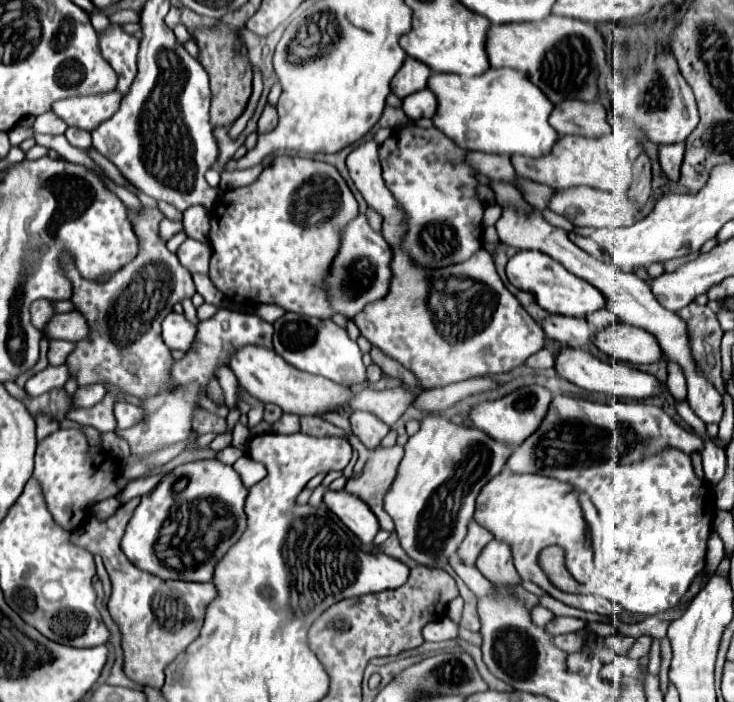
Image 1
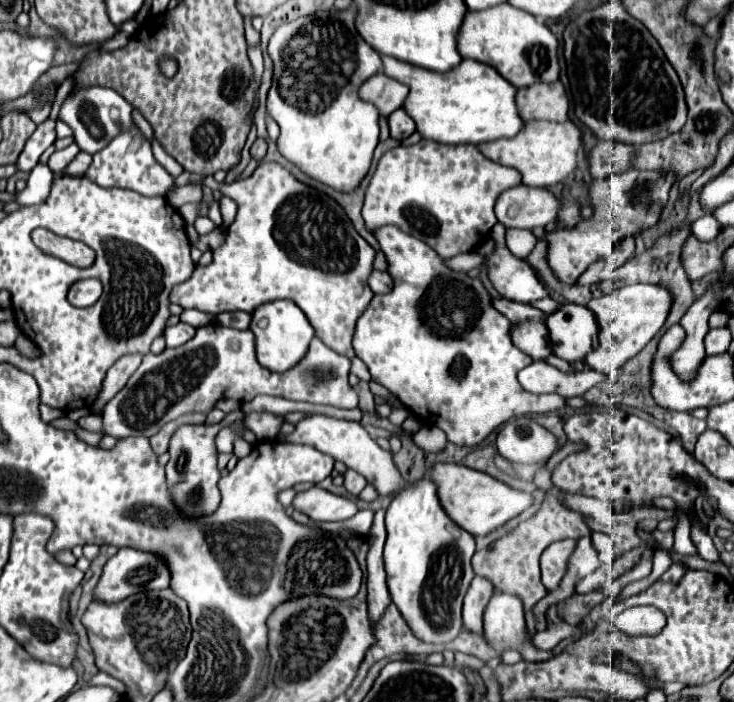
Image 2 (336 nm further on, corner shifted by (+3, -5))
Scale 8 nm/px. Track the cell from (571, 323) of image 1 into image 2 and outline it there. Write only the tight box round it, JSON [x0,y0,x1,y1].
[493,298,545,322]

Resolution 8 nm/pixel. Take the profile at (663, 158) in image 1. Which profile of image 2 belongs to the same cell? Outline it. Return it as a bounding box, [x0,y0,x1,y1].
[589,142,633,178]

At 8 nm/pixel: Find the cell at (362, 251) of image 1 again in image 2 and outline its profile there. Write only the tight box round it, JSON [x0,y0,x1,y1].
[369,270,393,294]

